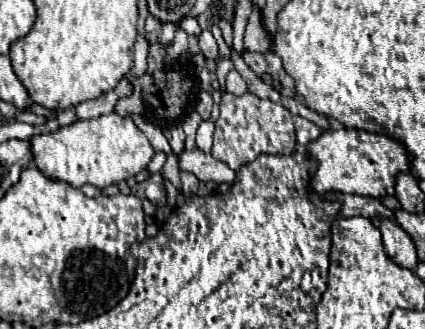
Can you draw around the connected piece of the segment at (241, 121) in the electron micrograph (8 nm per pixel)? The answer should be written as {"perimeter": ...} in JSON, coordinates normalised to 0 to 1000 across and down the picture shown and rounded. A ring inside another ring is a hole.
{"perimeter":[[[539,280],[520,298],[520,347],[506,371],[501,450],[496,468],[539,498],[548,517],[562,517],[581,492],[595,492],[609,468],[685,474],[699,450],[694,395],[685,371],[685,340],[638,304],[614,304],[609,292],[576,280],[572,292],[548,292]]]}

